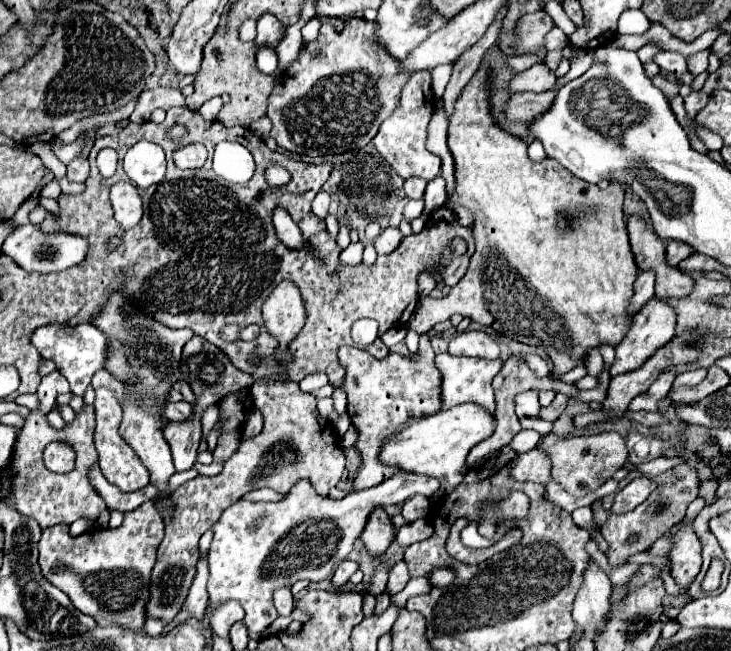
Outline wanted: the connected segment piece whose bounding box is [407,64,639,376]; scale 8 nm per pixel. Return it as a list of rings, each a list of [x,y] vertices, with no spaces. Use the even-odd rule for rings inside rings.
[[[483,64],[465,84],[455,100],[447,134],[449,152],[455,160],[455,188],[447,198],[457,200],[471,210],[475,254],[471,256],[467,274],[445,298],[419,298],[419,306],[411,316],[407,330],[423,334],[435,324],[449,320],[453,314],[461,314],[511,340],[543,348],[553,360],[553,374],[561,376],[583,364],[587,352],[599,348],[603,342],[617,346],[619,338],[623,338],[631,326],[625,310],[633,296],[633,282],[639,270],[629,248],[623,214],[625,190],[621,184],[599,190],[595,184],[577,180],[551,158],[531,162],[527,144],[519,136],[501,130],[493,120],[489,78],[491,66]],[[559,216],[569,222],[565,230],[559,230]]]

